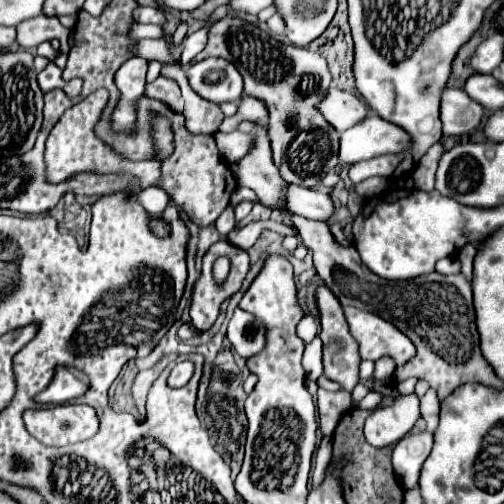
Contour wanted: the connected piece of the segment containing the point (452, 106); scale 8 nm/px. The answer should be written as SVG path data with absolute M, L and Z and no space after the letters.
M446 88L442 94L442 130L458 136L474 130L484 116L484 108L460 88Z

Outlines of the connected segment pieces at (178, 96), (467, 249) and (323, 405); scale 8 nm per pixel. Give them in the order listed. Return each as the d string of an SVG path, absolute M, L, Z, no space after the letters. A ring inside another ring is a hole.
M160 75L154 82L146 84L145 95L160 102L166 102L168 108L172 108L174 112L182 112L184 100L175 80L166 80Z
M466 244L460 252L458 252L458 258L462 262L462 274L470 280L472 278L472 260L474 260L474 254L476 254L476 244Z
M318 388L316 406L318 406L318 418L320 418L322 434L332 436L342 414L350 408L350 392L346 392L346 390L328 392L328 390Z

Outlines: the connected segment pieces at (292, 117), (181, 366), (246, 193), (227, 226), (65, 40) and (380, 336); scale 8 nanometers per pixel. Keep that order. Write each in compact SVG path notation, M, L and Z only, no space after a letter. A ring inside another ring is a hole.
M232 12L208 30L208 44L192 64L210 56L234 62L244 78L244 92L268 104L272 156L282 178L298 186L320 184L322 178L338 166L338 132L326 122L326 118L322 118L322 114L318 114L316 108L318 102L326 98L326 90L332 84L326 58L308 48L282 44L250 20Z
M184 361L176 365L168 376L168 386L170 388L180 388L186 386L191 379L195 366L190 361Z
M238 186L236 190L232 193L230 202L242 202L242 200L256 200L256 194L250 190L250 188Z
M232 206L230 208L226 208L224 212L222 212L222 216L214 222L214 226L216 226L216 230L220 232L220 234L228 234L234 226L236 226L236 222L234 222L234 210L232 210Z
M40 14L32 20L24 20L22 24L16 26L16 30L18 30L16 44L26 50L34 50L38 44L58 38L60 50L66 54L72 46L72 38L74 38L74 32L70 28L64 28L58 18L48 18L44 14Z
M354 306L344 308L344 312L350 332L360 344L362 360L376 362L382 356L390 356L396 366L404 366L410 358L414 358L414 344L392 322L386 322L370 312L362 312Z

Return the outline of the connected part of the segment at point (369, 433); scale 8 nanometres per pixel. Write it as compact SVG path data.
M392 378L376 382L374 391L396 398L394 406L372 410L364 424L366 442L370 442L376 448L382 448L388 444L396 444L400 438L404 438L422 414L418 396L416 394L400 396L396 392L396 382Z

